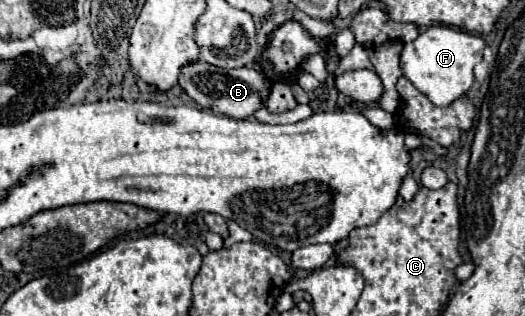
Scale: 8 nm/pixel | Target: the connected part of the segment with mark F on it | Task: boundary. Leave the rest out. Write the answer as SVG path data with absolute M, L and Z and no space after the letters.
M429 26L419 36L405 44L401 52L403 76L425 94L435 106L449 106L469 92L473 84L473 68L483 58L485 40L479 34L469 34L451 26Z

